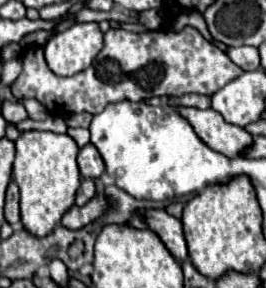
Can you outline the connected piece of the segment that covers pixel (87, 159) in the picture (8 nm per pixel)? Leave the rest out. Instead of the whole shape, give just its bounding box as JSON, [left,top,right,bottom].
[77,143,105,177]

